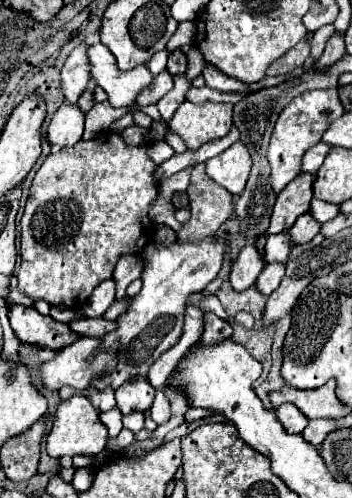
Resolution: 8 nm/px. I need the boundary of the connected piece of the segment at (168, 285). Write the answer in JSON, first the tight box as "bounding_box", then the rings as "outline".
{"bounding_box":[93,235,223,389],"outline":[[[211,235],[199,243],[183,241],[169,247],[155,247],[153,243],[149,243],[143,251],[143,259],[147,261],[147,267],[141,275],[143,289],[131,299],[129,309],[117,319],[117,331],[111,331],[103,337],[105,349],[115,341],[121,341],[117,369],[93,379],[95,389],[103,389],[107,385],[117,389],[127,379],[133,379],[137,375],[145,377],[155,359],[179,341],[183,333],[185,299],[195,291],[203,291],[219,273],[223,261],[223,241]]]}

